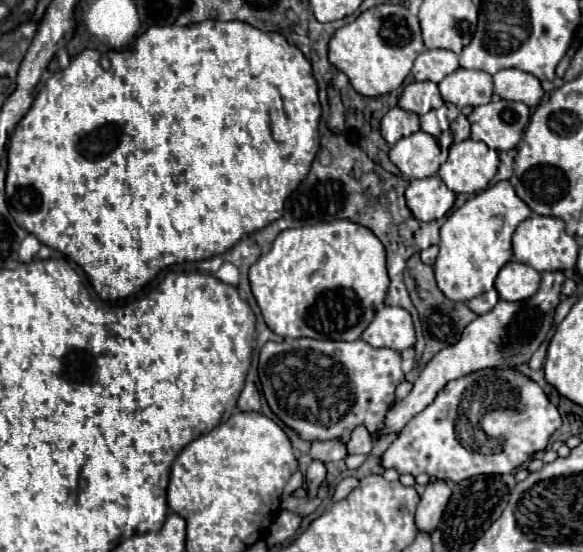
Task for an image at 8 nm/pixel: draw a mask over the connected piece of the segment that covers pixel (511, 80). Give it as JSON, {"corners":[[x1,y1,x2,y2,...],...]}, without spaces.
{"corners":[[517,68,499,70,493,76,493,82,495,82,495,92,503,100,523,102,529,108,537,106,541,96,543,96,541,82,535,76,531,76,529,72,523,72,523,70,517,70]]}

